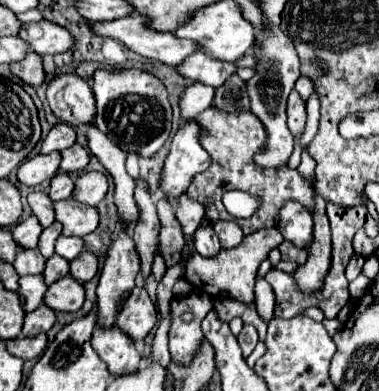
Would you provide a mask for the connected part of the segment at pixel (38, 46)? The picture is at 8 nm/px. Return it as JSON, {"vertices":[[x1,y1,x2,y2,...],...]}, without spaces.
{"vertices":[[48,20,24,24,18,36,24,42,28,42,34,52,38,52,42,56,46,56,46,54,56,56,62,52,70,52,74,48,72,34,64,26,58,26]]}

